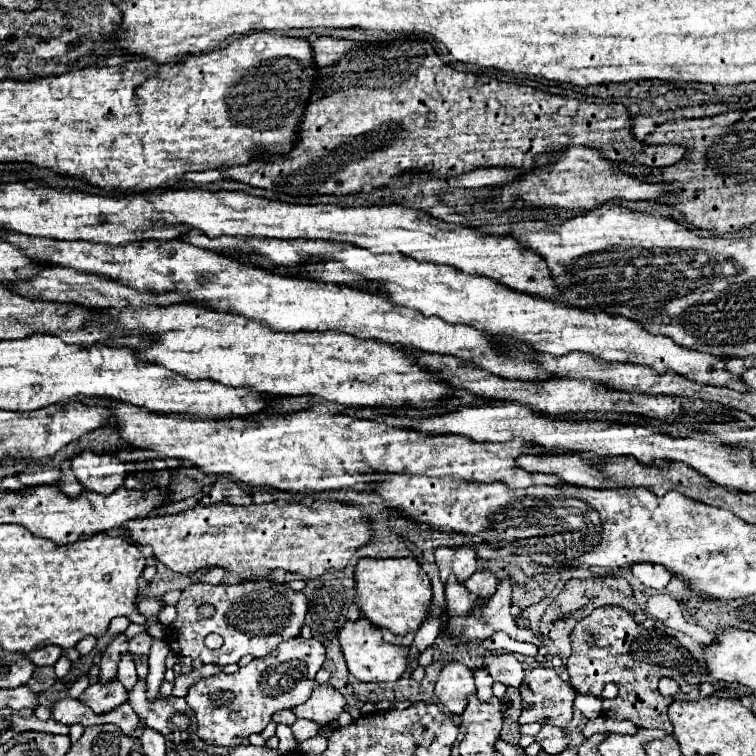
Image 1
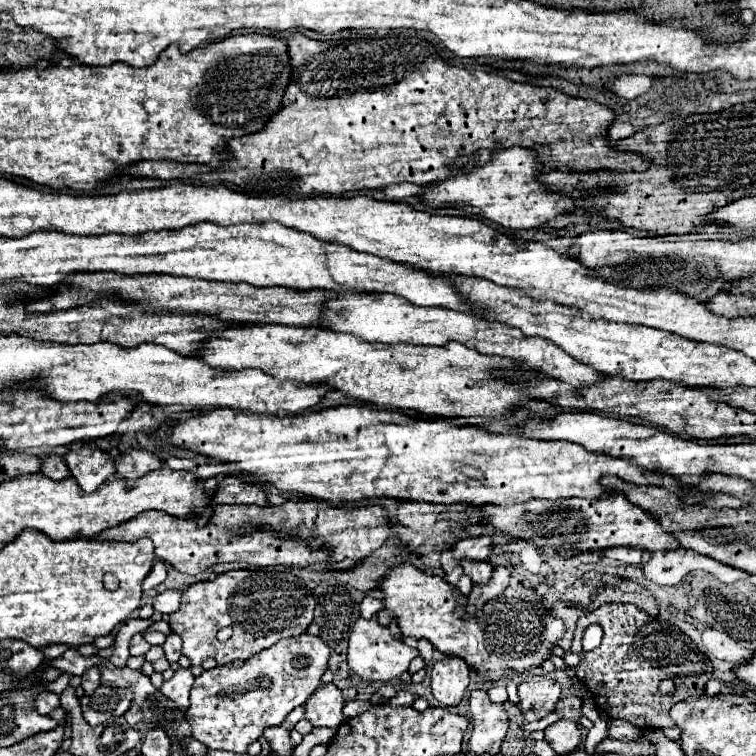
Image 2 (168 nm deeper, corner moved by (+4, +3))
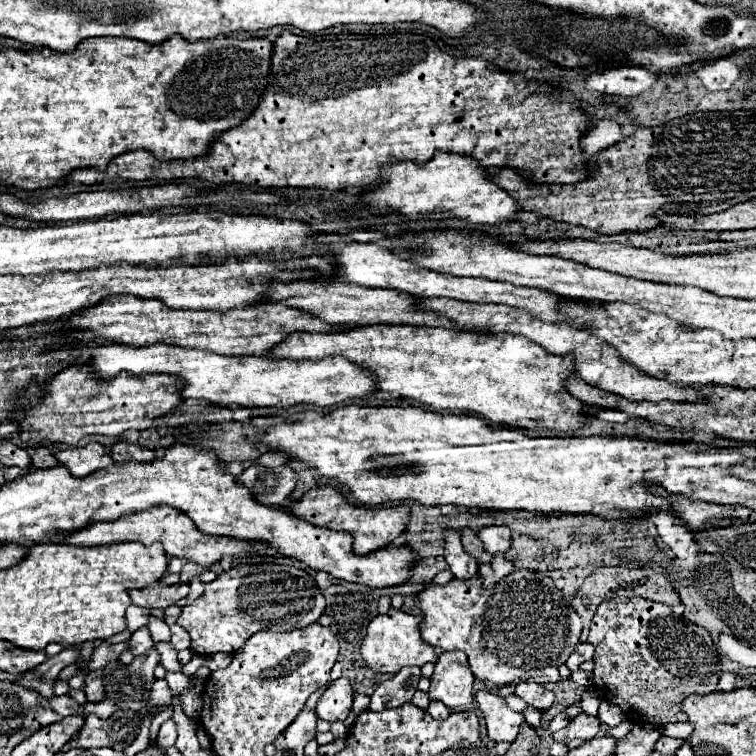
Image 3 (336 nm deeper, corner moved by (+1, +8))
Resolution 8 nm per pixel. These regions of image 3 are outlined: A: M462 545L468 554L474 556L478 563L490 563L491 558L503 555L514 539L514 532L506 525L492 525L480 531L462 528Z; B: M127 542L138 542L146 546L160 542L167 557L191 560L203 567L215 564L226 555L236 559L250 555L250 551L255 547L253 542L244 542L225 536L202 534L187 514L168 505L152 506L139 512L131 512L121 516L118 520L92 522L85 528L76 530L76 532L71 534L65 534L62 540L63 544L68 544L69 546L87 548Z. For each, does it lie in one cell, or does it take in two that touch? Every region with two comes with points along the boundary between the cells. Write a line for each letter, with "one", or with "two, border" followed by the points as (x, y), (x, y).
A: two, border (477, 531), (477, 535), (481, 539), (485, 550), (492, 557)
B: one

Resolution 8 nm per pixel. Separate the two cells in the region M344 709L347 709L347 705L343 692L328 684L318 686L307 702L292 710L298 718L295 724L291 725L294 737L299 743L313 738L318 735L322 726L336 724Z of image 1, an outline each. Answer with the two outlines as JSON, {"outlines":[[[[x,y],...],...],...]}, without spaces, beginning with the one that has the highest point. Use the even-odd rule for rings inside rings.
{"outlines":[[[[324,684],[314,690],[307,702],[292,710],[297,718],[311,720],[317,725],[336,724],[337,718],[347,709],[346,696],[336,688]]],[[[298,718],[295,724],[291,725],[291,730],[293,730],[294,737],[301,743],[318,735],[321,727],[322,725],[317,725],[316,722],[312,722],[311,720]]]]}

